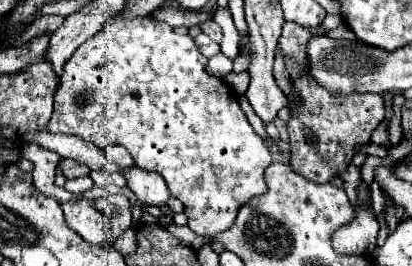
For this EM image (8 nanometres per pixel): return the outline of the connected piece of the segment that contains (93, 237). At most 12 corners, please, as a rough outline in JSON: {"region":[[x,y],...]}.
{"region":[[93,201],[63,203],[65,223],[105,247],[109,221]]}

